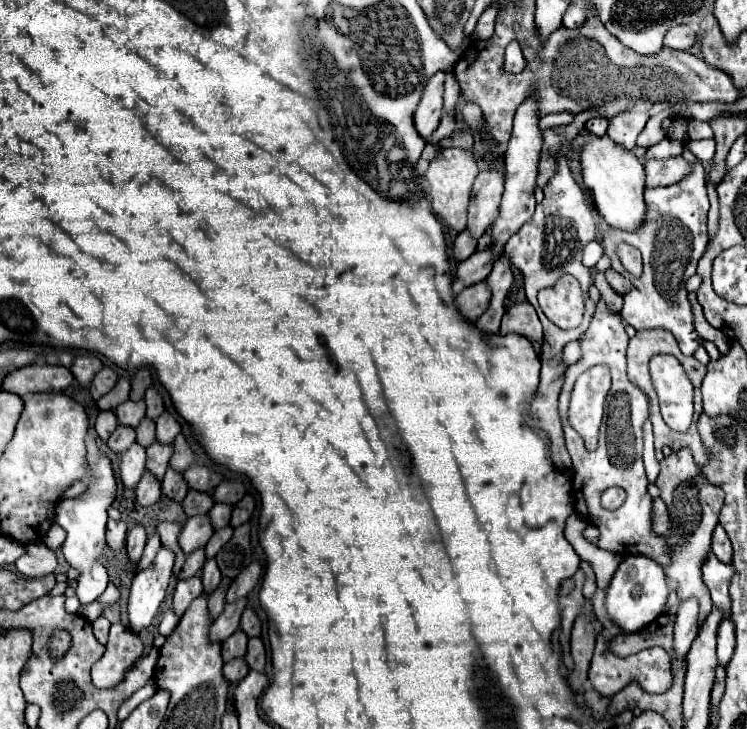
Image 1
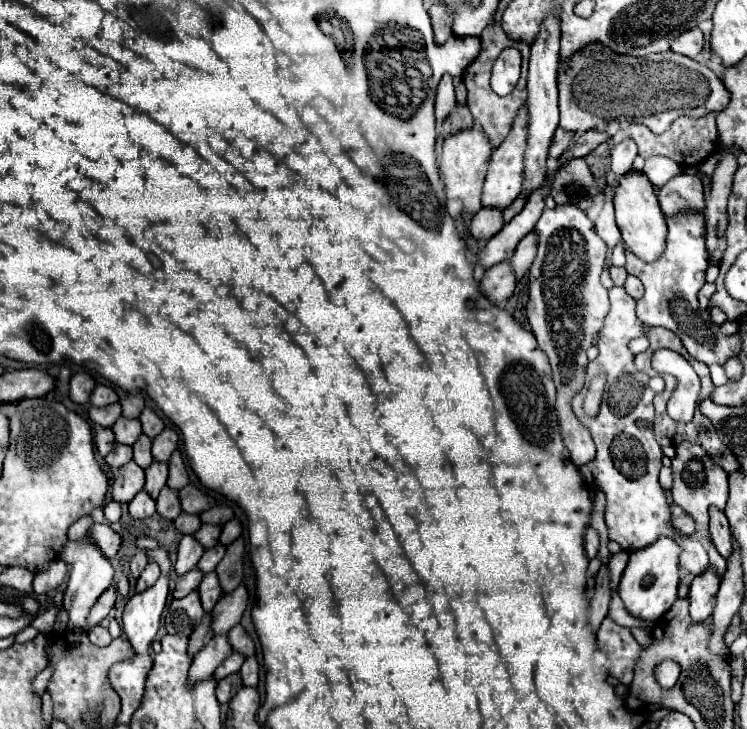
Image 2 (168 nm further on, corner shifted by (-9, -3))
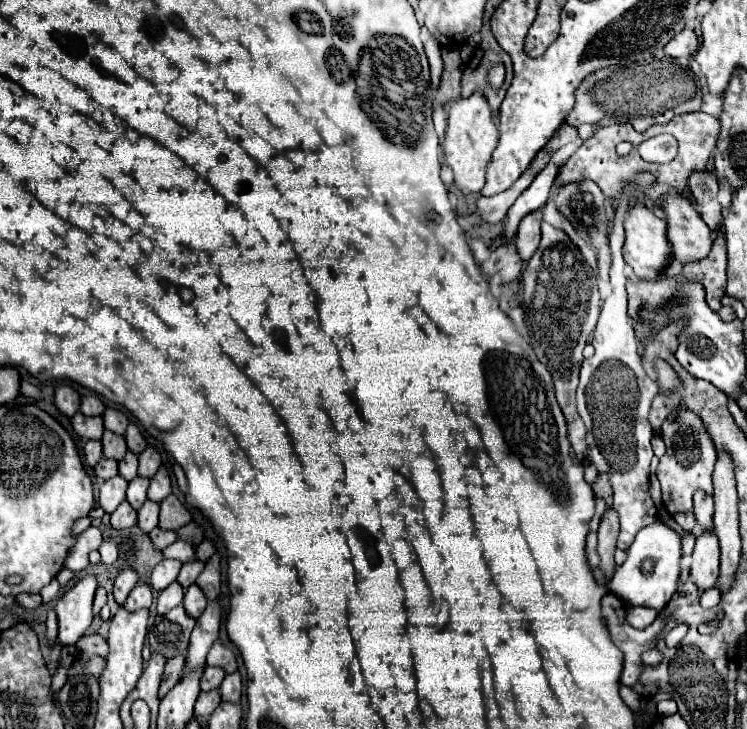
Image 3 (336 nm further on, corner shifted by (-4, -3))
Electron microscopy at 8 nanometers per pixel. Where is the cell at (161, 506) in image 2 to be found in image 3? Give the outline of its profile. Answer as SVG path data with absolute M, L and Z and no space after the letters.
M147 500L137 514L139 514L137 526L143 528L143 532L151 532L155 526L159 526L159 502Z

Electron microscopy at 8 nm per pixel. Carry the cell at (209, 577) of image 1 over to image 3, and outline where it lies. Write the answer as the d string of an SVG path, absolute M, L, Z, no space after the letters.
M191 584L191 586L185 590L183 606L185 606L187 614L193 616L193 618L199 618L199 614L205 610L205 606L207 606L207 596L203 594L203 590L201 590L197 584Z

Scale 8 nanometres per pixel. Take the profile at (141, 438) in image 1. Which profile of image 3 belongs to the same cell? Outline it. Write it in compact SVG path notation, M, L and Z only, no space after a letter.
M127 452L125 454L125 458L119 462L119 474L121 476L125 476L127 480L133 480L135 476L137 476L137 454L135 452Z

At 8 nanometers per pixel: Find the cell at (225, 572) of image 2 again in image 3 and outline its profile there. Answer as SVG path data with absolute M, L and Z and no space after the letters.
M214 554L207 560L205 570L199 574L197 584L209 596L209 600L216 600L221 594L221 556Z

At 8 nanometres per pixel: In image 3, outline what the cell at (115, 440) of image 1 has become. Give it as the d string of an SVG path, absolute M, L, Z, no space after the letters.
M101 458L101 460L99 460L99 464L95 464L95 474L97 474L97 478L107 480L107 478L115 476L115 474L119 472L117 464L119 464L117 460L111 460L111 458Z

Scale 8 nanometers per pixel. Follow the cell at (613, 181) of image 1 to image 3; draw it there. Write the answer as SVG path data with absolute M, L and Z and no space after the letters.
M637 202L627 210L625 216L625 244L623 244L623 258L625 262L635 270L635 274L643 280L655 278L665 266L667 266L667 256L671 256L671 246L667 242L667 224L657 218L645 204Z

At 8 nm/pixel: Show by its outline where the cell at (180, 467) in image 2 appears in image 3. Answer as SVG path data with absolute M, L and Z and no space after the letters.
M161 466L157 470L157 474L151 478L151 486L149 486L147 498L155 500L155 502L161 502L161 500L165 500L171 494L171 490L173 490L173 486L171 486L169 470L165 466Z

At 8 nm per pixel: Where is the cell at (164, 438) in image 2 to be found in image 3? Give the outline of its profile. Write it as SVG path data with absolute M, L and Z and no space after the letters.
M147 446L141 454L139 454L139 476L147 476L153 478L155 472L161 466L161 454L159 448L155 446Z

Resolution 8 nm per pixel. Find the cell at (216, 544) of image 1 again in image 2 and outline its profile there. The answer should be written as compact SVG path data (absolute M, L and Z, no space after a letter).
M218 544L216 548L210 548L210 550L206 550L206 552L202 554L200 562L196 564L196 568L200 568L200 572L202 572L202 574L208 574L208 572L212 572L212 570L218 566L218 562L222 560L224 552L226 552L226 548L224 548L222 544Z

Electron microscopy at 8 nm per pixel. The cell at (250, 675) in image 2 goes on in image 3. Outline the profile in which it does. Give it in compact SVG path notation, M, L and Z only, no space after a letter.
M233 672L233 674L227 674L223 684L219 686L219 692L221 692L221 698L227 700L227 702L239 702L241 698L241 674L239 672Z

